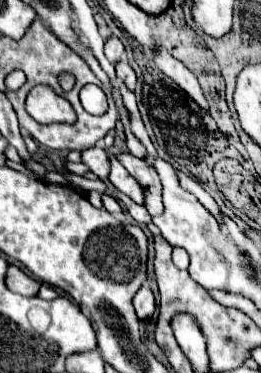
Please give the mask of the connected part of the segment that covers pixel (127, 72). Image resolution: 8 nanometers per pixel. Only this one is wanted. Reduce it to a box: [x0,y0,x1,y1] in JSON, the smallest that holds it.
[116,60,136,90]

